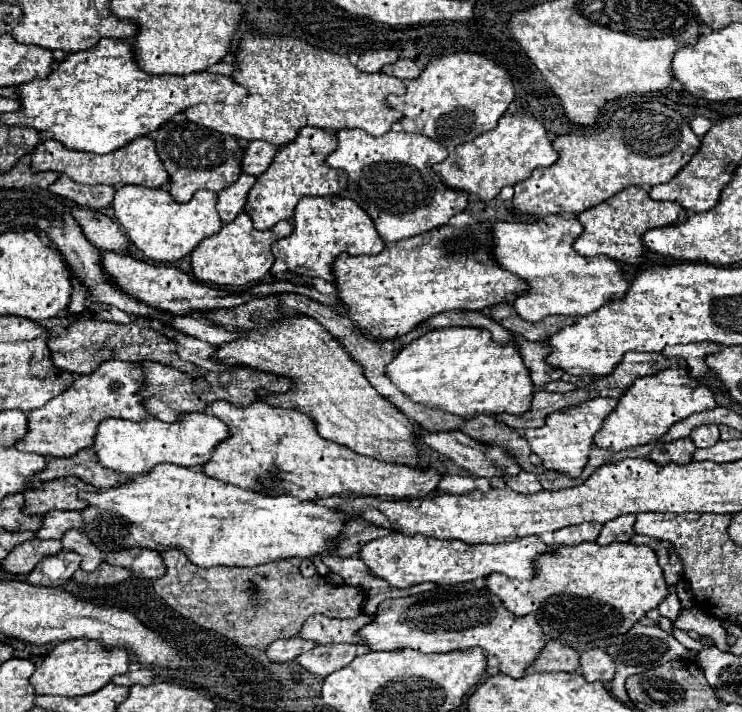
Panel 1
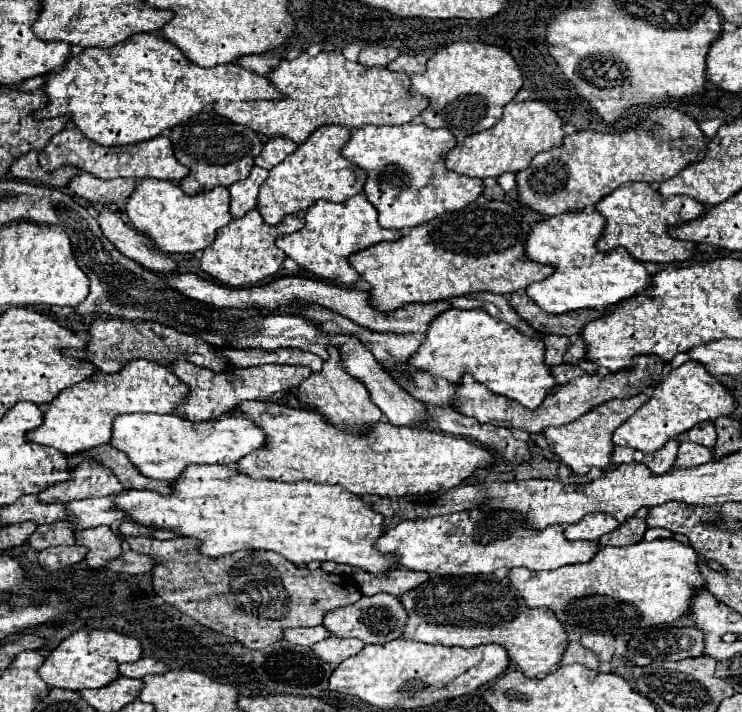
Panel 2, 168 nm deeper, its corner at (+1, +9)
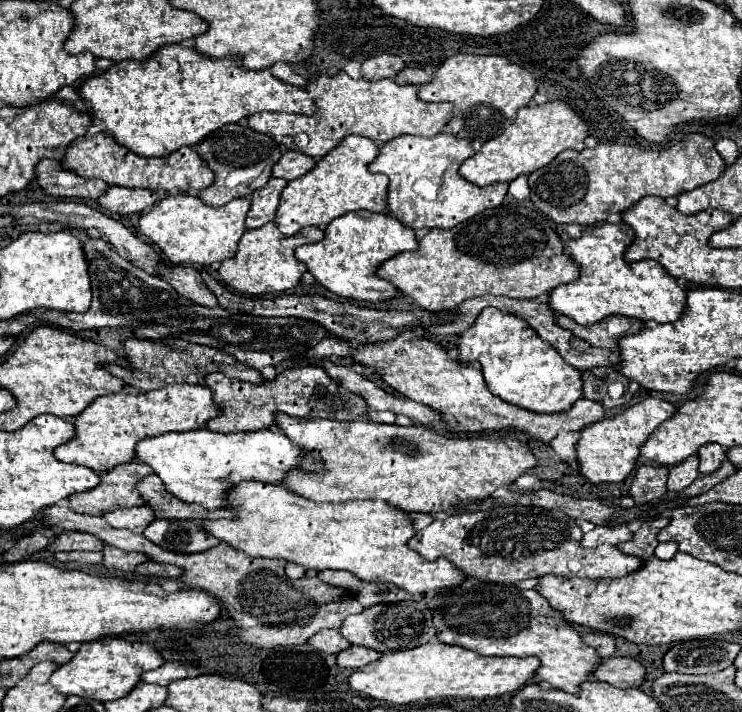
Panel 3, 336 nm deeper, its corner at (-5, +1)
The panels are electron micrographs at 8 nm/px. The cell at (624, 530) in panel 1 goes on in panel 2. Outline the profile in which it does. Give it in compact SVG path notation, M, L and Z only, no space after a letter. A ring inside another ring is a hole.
M641 508L637 510L637 514L629 520L625 520L623 524L619 524L617 530L605 534L605 538L599 538L601 544L609 544L609 546L627 546L627 544L637 544L643 540L643 534L647 530L645 524L645 516L647 516L649 508Z

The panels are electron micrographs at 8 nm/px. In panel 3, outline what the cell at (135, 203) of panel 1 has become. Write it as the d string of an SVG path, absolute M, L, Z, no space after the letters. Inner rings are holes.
M177 194L159 200L149 212L145 212L139 220L139 228L151 242L155 242L161 248L169 264L209 266L235 256L237 244L247 230L245 218L249 208L251 208L249 198L235 198L223 208L211 208L203 204L197 196Z

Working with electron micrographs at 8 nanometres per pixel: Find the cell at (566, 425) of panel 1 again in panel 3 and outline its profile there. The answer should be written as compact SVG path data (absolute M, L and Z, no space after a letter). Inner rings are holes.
M645 398L643 402L617 412L613 418L607 416L603 420L583 428L581 440L575 446L581 474L593 484L623 482L631 474L631 470L637 466L639 448L643 446L643 442L647 442L647 438L675 412L677 412L677 408L665 400Z

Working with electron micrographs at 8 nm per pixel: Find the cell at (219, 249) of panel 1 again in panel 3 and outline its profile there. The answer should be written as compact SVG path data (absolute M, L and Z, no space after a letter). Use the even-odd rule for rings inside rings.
M269 222L257 230L247 230L239 242L239 250L235 258L225 260L219 268L221 280L233 288L239 294L245 296L265 296L265 294L281 294L285 290L295 288L301 282L301 276L307 272L307 266L303 266L295 258L295 248L303 244L319 242L325 236L325 232L317 226L307 226L295 236L283 236L275 222Z

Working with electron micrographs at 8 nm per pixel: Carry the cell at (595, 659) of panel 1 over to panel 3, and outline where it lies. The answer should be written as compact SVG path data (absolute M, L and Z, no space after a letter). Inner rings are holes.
M591 632L591 634L585 634L583 640L585 640L585 644L593 646L599 652L599 656L603 656L603 658L613 656L613 652L615 652L615 638L611 634Z

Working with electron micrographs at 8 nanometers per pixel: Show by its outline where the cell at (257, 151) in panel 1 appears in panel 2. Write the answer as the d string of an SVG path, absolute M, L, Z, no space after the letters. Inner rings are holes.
M271 138L271 140L263 146L261 154L255 158L255 164L261 166L261 168L271 170L271 168L277 166L285 156L289 156L295 148L297 148L297 144L295 144L293 140L289 140L289 138Z

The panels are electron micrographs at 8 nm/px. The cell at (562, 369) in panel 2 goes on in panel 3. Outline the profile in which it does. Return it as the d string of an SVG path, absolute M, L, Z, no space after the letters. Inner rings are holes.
M595 368L583 372L583 392L589 400L601 402L607 410L625 407L633 398L629 392L629 380L615 368Z

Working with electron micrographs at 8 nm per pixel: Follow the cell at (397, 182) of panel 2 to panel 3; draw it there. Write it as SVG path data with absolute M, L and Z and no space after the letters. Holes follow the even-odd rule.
M447 132L433 138L405 134L383 144L369 170L389 176L389 210L399 222L413 230L453 228L487 208L501 206L507 196L507 182L481 188L459 176L459 166L473 154L475 150L471 142L455 138Z

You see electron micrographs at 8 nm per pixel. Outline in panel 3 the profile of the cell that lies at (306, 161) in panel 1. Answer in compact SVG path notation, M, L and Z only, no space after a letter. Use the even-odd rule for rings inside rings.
M347 136L335 150L323 156L315 170L307 172L297 180L287 184L281 194L281 204L277 208L275 224L285 236L295 236L305 226L327 226L331 220L357 210L369 210L379 214L389 214L387 210L387 186L389 178L383 174L369 172L369 164L377 158L379 146L363 136Z

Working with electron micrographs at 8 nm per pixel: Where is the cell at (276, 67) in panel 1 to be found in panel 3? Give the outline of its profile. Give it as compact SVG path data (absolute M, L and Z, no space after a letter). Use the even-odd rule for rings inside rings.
M339 72L335 78L321 74L307 86L309 96L323 104L323 110L313 116L293 116L293 114L253 114L245 120L257 132L263 132L275 138L279 144L287 146L289 150L299 150L313 158L323 158L339 146L339 142L349 134L359 134L371 138L377 144L385 144L391 138L401 134L413 134L423 138L437 136L447 122L453 118L453 106L449 102L429 104L419 100L417 86L399 86L393 80L353 80L345 72Z

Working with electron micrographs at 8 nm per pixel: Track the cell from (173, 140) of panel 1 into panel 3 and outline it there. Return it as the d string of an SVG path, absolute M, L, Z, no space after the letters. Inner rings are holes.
M241 124L227 126L225 136L223 136L223 132L215 132L215 134L207 136L203 142L199 142L195 146L195 150L215 172L215 182L209 188L205 188L203 192L199 192L199 198L207 206L223 206L223 204L231 202L233 198L245 198L245 196L249 198L257 188L267 184L267 180L271 178L271 168L283 156L281 146L273 138L269 138L261 132L255 132L247 126L243 128Z

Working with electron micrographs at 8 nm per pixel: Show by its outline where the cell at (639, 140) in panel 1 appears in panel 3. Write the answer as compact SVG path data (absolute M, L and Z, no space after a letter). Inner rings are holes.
M693 134L687 136L683 142L677 142L661 150L645 150L639 146L625 146L625 144L597 144L597 148L585 148L581 152L565 150L551 164L529 174L529 188L531 188L533 206L543 214L547 214L553 222L595 226L607 222L609 214L623 214L645 196L659 196L659 198L679 196L697 186L713 182L723 174L723 170L725 170L725 160L715 150L713 140L703 134Z

